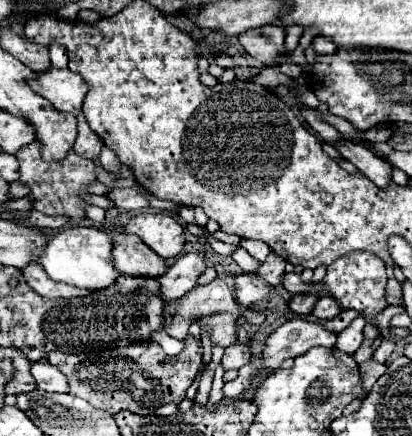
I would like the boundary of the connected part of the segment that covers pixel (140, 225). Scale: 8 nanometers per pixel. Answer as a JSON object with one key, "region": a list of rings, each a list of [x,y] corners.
{"region":[[[141,212],[133,216],[125,234],[139,236],[161,258],[177,258],[185,246],[185,228],[171,214]]]}

